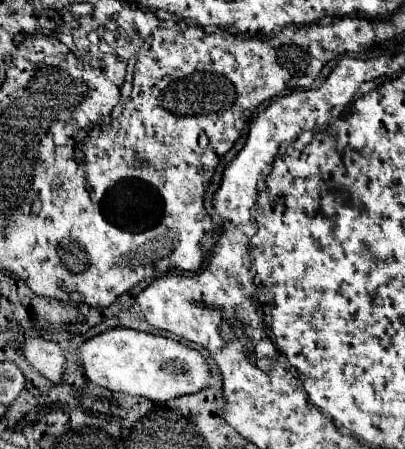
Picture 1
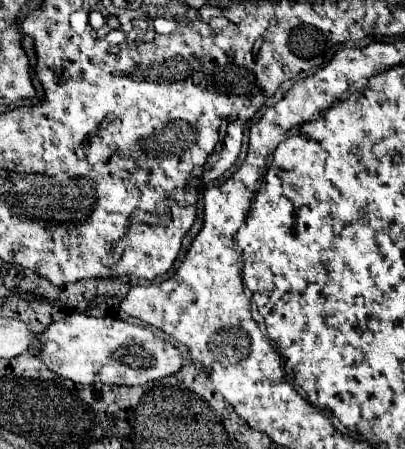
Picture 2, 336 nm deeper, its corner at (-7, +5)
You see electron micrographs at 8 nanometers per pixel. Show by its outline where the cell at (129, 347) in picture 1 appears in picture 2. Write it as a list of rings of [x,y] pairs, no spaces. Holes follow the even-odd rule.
[[[71,314],[59,322],[53,322],[41,336],[41,360],[55,374],[73,380],[75,384],[117,384],[117,386],[141,386],[157,378],[173,376],[183,366],[181,352],[153,334],[145,326],[129,324],[119,318],[93,318],[85,314]]]

